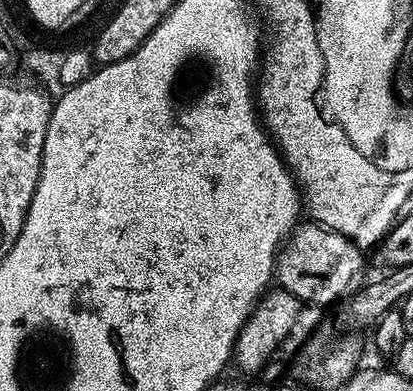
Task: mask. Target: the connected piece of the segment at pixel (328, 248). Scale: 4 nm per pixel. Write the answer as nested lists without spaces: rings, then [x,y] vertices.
[[[302,223],[278,254],[276,281],[287,293],[296,295],[306,304],[327,307],[333,301],[349,298],[362,288],[368,277],[362,255],[363,250],[356,242],[344,235],[317,223]]]

